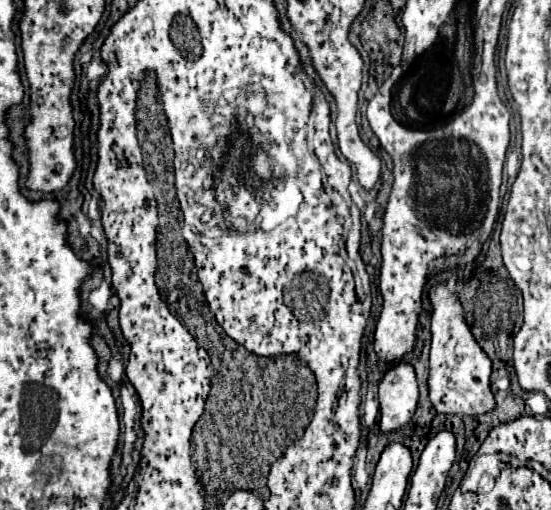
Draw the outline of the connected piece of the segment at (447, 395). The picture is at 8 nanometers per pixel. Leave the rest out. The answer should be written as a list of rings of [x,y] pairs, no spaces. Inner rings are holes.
[[[439,282],[433,284],[429,290],[429,302],[431,302],[431,368],[429,368],[429,400],[435,406],[437,413],[448,415],[478,416],[495,408],[495,398],[491,394],[489,388],[489,376],[491,376],[491,358],[483,352],[483,348],[477,344],[477,340],[473,338],[467,322],[465,322],[465,314],[463,314],[463,306],[457,298],[455,290],[447,288],[447,282]]]

